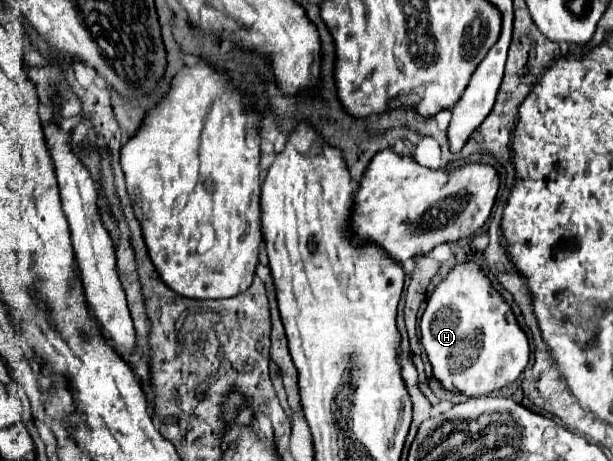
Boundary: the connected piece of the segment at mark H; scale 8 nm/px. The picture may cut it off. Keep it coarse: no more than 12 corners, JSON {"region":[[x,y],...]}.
{"region":[[473,261],[435,287],[419,327],[441,389],[511,385],[529,341]]}

